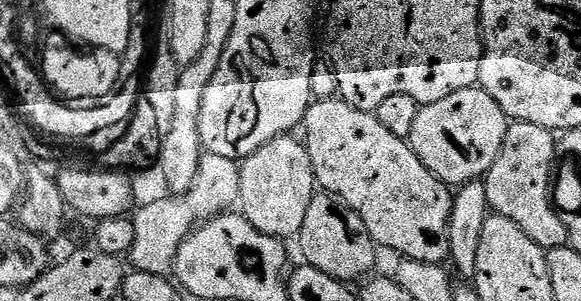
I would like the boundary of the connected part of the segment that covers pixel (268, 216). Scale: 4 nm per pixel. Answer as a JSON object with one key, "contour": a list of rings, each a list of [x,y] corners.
{"contour":[[[285,136],[270,140],[258,152],[239,163],[240,167],[240,201],[239,209],[244,219],[263,234],[270,234],[273,238],[288,240],[288,237],[299,235],[302,220],[306,220],[306,208],[310,208],[310,200],[317,193],[318,183],[316,173],[312,167],[312,158],[308,155],[308,147],[299,137]]]}

